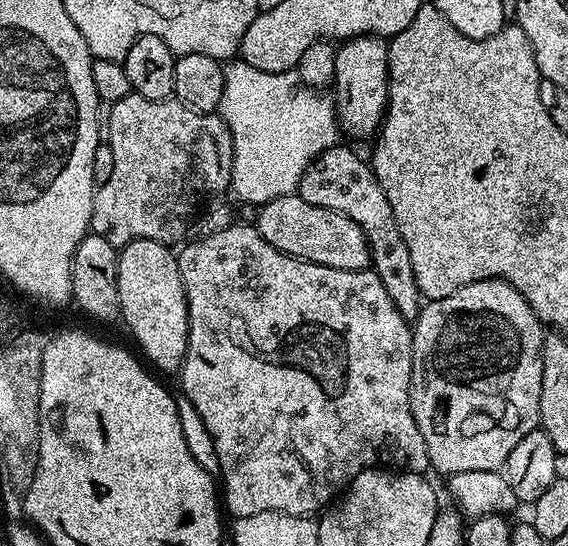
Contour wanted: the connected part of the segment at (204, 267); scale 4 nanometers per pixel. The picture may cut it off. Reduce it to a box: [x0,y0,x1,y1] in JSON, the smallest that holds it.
[176,224,429,519]

